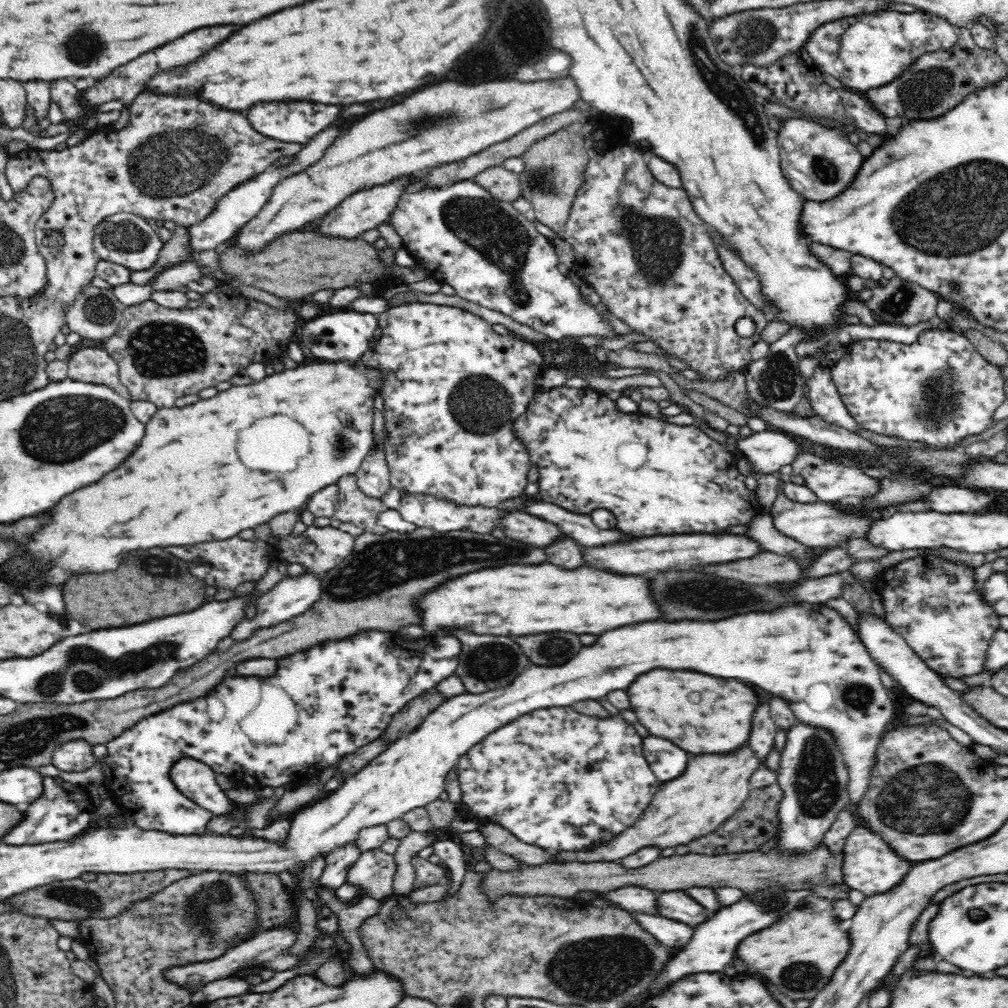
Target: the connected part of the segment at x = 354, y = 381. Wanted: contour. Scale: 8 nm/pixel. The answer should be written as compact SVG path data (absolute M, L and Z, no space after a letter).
M308 357L296 368L284 369L280 373L266 375L258 383L250 383L244 386L231 386L226 391L219 392L210 399L198 400L194 404L179 408L159 408L154 418L146 424L144 440L134 450L134 456L124 464L124 468L112 472L112 476L106 476L100 484L94 484L92 488L84 488L76 492L74 496L66 496L54 510L54 522L44 528L34 544L32 550L38 556L50 558L56 562L52 572L48 574L48 580L52 582L66 582L68 576L78 572L104 572L112 570L120 564L122 554L136 550L136 548L154 548L154 546L184 546L184 544L199 544L200 542L213 542L227 540L238 535L242 530L253 529L263 523L268 523L272 517L286 512L294 512L302 508L308 502L312 494L332 484L337 484L342 476L355 474L362 466L364 459L376 447L374 444L374 402L380 396L382 388L380 384L386 380L386 372L380 368L368 368L360 360L338 360L338 362L308 362Z

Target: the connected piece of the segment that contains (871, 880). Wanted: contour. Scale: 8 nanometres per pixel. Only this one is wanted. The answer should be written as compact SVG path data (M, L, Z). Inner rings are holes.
M857 826L852 830L843 846L841 871L846 886L857 890L865 896L872 896L879 892L886 892L896 886L906 875L910 862L900 858L888 848L884 839L872 829Z

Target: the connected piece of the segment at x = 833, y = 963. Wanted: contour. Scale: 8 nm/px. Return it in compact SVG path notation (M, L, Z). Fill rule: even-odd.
M814 894L807 897L776 926L748 936L748 940L736 948L736 958L742 960L746 968L762 974L768 982L772 982L788 1000L812 1001L828 984L832 973L848 952L847 928L834 917L832 903L826 898L816 899Z

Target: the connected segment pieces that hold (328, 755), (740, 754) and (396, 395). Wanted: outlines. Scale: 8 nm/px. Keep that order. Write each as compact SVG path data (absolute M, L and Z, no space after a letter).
M368 630L368 632L360 632L354 636L347 636L338 640L324 640L308 650L300 650L296 654L284 656L284 658L276 659L276 672L269 677L255 676L228 676L224 675L218 684L209 693L204 696L180 701L178 704L172 705L170 708L164 709L162 712L150 715L133 724L128 730L124 730L118 738L108 742L108 755L105 759L99 760L104 769L104 785L107 792L111 794L110 799L118 802L122 808L121 813L129 814L135 820L135 826L144 830L155 830L167 832L168 834L178 835L202 835L208 832L208 824L215 815L209 810L198 806L194 801L182 795L174 786L174 783L169 777L170 765L181 756L188 755L206 763L214 772L222 772L239 785L247 786L256 789L258 787L271 786L272 789L283 788L285 790L294 789L300 784L310 782L313 777L317 777L320 772L334 766L339 760L345 756L356 752L358 748L370 744L384 732L390 719L397 713L410 704L412 700L416 700L418 696L426 694L433 690L435 686L448 676L454 675L454 671L458 665L458 656L462 652L462 645L456 638L440 638L440 636L427 635L425 638L416 638L416 640L402 640L404 646L398 644L398 634L396 631L378 631Z
M742 744L740 748L736 748L736 752L728 752L722 756L692 756L682 776L660 784L652 802L632 828L624 830L618 838L602 848L596 848L592 852L560 854L560 858L566 862L614 862L645 846L664 849L680 844L687 845L692 840L715 831L730 816L734 816L750 795L750 778L754 772L766 768L765 760L758 758L748 744Z
M404 304L396 308L386 309L378 315L379 326L382 328L382 340L378 342L374 352L368 352L362 360L368 364L380 366L390 372L388 382L384 384L384 400L386 400L388 440L382 446L386 451L386 461L390 469L390 482L392 487L403 489L408 493L424 493L434 495L442 499L452 500L458 504L470 506L482 505L487 507L498 507L504 500L521 497L524 488L528 484L526 472L530 470L531 462L525 448L515 440L512 429L517 416L520 416L531 403L532 397L539 389L535 385L537 374L544 368L542 365L542 353L536 344L528 342L514 334L498 334L491 324L482 318L465 312L464 309L454 308L438 304Z

